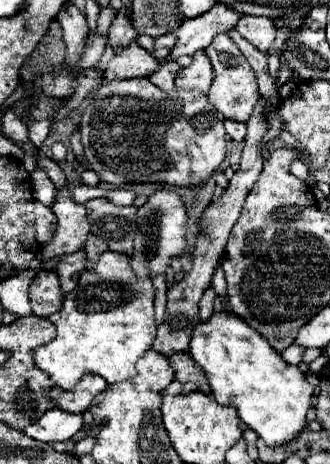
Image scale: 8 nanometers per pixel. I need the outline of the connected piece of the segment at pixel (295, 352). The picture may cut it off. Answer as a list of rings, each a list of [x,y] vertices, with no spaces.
[[[290,345],[282,355],[282,359],[290,365],[298,365],[302,361],[302,353],[304,353],[304,347],[296,347],[296,345]]]

